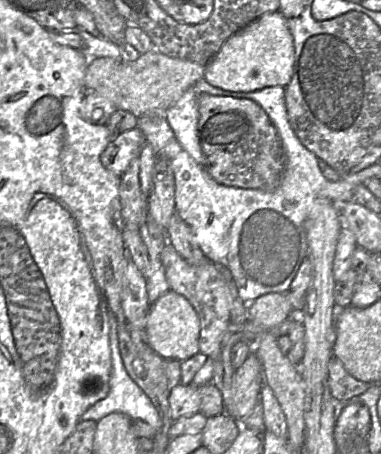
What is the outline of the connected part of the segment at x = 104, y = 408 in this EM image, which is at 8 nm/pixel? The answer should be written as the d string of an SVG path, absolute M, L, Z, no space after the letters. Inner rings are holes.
M110 314L109 343L110 343L111 362L112 362L109 393L104 399L96 402L94 405L89 407L81 416L81 420L94 420L97 422L106 415L109 415L114 412L118 412L127 415L131 419L139 419L141 421L144 421L147 424L151 425L156 430L160 429L162 426L162 421L158 410L156 409L150 398L129 376L129 374L125 369L118 345L117 321L115 316L111 314Z

